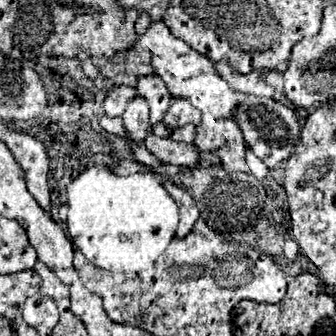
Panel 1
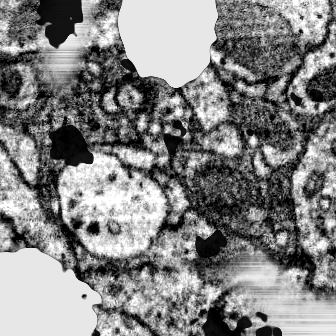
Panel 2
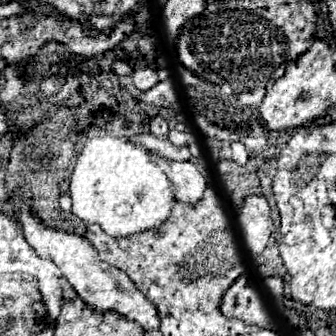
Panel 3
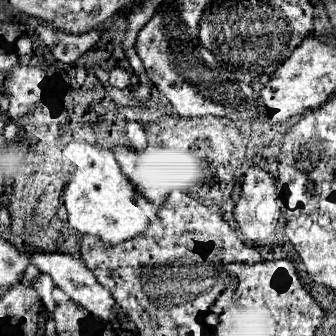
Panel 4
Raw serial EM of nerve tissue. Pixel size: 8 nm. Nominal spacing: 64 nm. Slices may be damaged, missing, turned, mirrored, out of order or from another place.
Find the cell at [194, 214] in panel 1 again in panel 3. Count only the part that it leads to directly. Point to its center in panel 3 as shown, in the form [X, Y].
[190, 184]

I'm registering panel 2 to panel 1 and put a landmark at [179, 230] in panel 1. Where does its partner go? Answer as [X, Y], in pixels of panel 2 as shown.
[172, 221]

